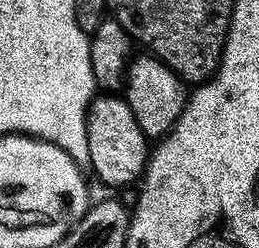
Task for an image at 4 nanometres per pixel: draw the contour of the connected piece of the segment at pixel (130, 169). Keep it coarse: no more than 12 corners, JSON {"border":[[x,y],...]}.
{"border":[[122,96],[87,110],[90,169],[107,186],[135,186],[149,139]]}

